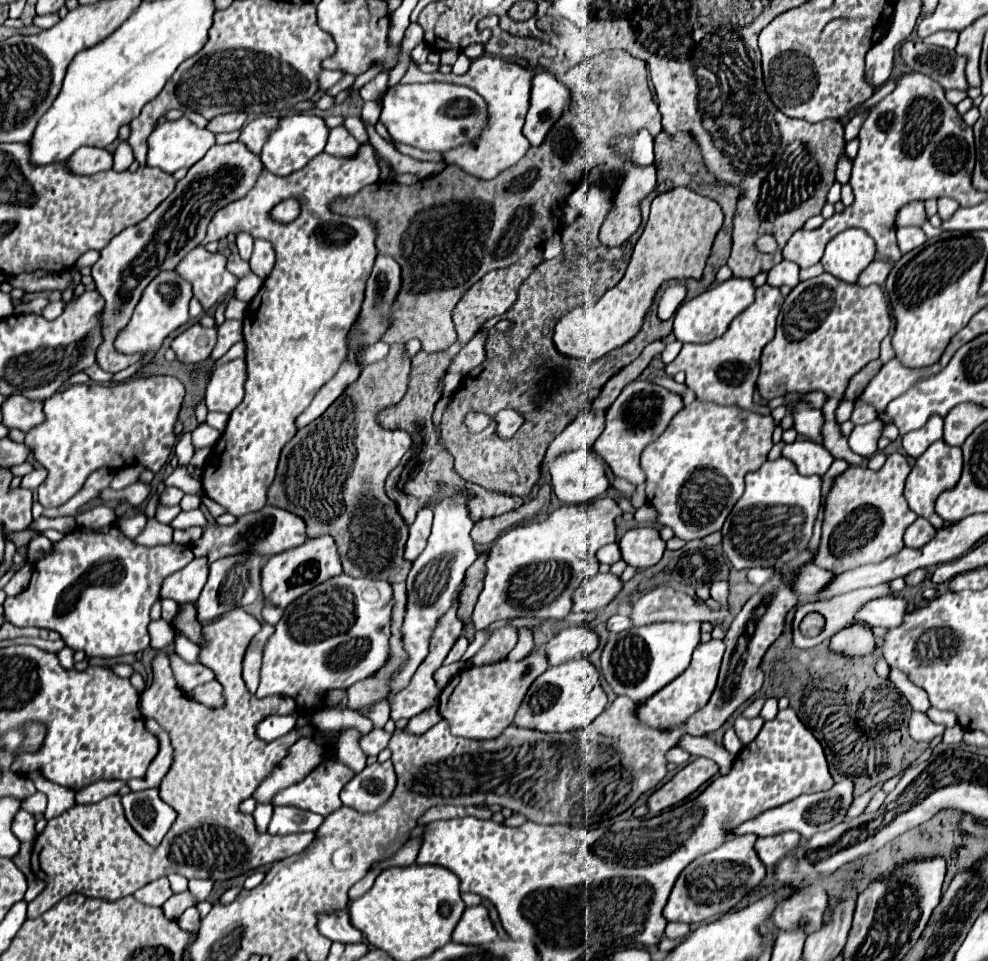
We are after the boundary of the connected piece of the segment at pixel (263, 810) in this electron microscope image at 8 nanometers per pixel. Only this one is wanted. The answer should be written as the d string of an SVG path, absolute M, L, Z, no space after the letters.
M258 805L256 811L252 813L252 817L256 821L258 833L266 833L268 823L270 823L270 817L272 817L272 805Z

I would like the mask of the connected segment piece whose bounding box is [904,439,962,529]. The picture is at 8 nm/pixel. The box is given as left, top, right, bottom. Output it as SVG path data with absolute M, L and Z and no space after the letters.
M944 439L932 443L914 463L908 479L906 479L906 501L908 505L916 511L916 515L926 517L936 529L944 525L943 519L936 514L934 504L936 497L944 491L950 489L952 485L956 485L956 481L960 479L962 473L962 449L960 447L952 447L948 445Z

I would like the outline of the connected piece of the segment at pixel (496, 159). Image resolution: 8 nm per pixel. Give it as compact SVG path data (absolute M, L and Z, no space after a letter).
M482 55L472 61L468 73L464 75L442 75L442 73L422 73L416 69L412 63L406 75L402 77L402 83L426 83L426 81L446 81L446 83L458 83L458 85L468 85L476 89L484 99L488 99L488 111L492 111L492 125L488 125L488 133L476 141L476 145L462 145L460 149L450 149L444 153L444 159L448 165L458 165L466 173L480 177L480 179L490 179L496 177L498 173L506 171L508 167L516 165L526 151L530 149L528 139L522 133L524 127L524 117L528 113L530 105L530 89L532 89L532 79L536 71L530 67L522 67L518 63L506 61L502 57L492 57L492 55Z

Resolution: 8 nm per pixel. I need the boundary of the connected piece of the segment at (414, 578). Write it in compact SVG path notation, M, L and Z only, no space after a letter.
M460 493L456 497L444 499L442 503L434 505L434 523L432 523L432 533L428 537L428 545L418 555L418 559L412 563L412 569L406 581L408 603L406 603L406 617L400 629L404 651L406 651L406 661L400 667L400 671L390 677L390 695L396 695L400 689L404 689L408 681L412 679L416 667L426 659L430 637L438 625L438 619L452 607L456 593L458 593L458 585L464 579L466 569L478 557L474 543L470 539L470 531L474 523L468 517L466 501L468 501L468 495Z

